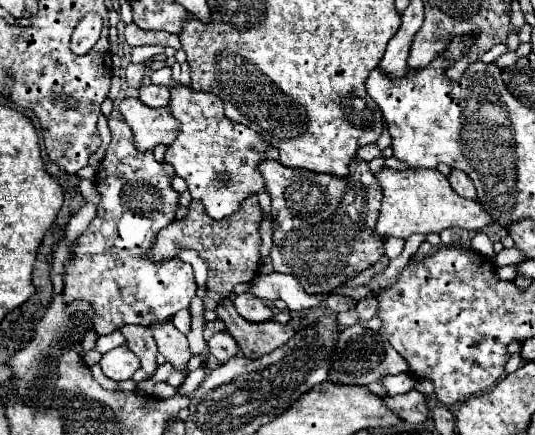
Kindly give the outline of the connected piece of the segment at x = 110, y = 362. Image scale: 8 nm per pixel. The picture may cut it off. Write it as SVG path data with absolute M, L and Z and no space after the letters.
M119 346L105 352L99 364L101 364L103 374L117 382L129 380L139 370L139 358L127 346Z

